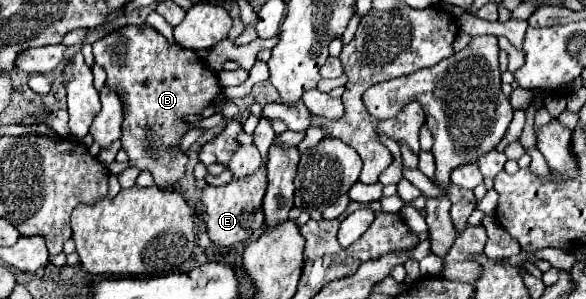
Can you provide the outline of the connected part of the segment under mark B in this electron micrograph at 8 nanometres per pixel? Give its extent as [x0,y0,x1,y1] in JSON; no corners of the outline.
[92,26,222,188]

